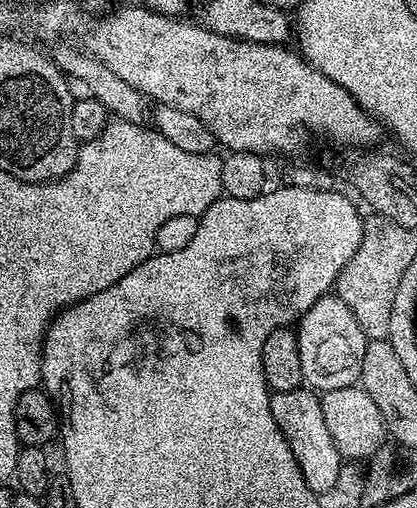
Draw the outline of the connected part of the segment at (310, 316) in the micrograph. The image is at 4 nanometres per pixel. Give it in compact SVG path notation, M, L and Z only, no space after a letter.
M329 293L314 301L314 305L310 305L310 309L300 316L295 333L298 357L302 357L304 383L309 388L323 393L359 384L362 357L366 354L369 338L362 333L358 321L354 321L354 313L346 309L339 295Z

